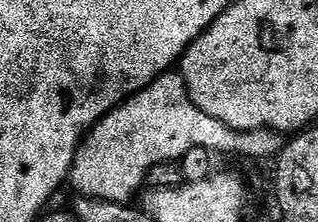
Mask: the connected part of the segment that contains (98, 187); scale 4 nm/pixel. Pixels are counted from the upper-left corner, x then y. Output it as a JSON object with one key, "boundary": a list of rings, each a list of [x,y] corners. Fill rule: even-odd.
{"boundary":[[[171,71],[160,75],[144,91],[133,93],[82,138],[68,181],[74,184],[78,197],[126,203],[146,185],[146,173],[156,163],[181,162],[193,149],[215,149],[218,153],[239,153],[254,161],[273,162],[283,144],[283,134],[273,129],[243,131],[212,119],[192,103],[181,72]]]}

